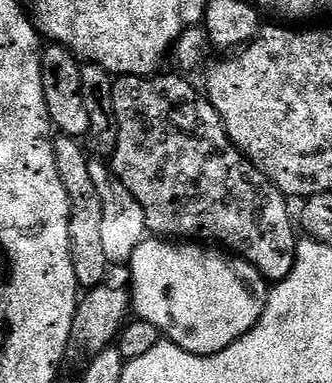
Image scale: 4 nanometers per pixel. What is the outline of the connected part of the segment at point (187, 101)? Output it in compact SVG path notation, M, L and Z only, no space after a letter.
M170 75L171 77L163 76L116 76L114 78L113 115L117 115L117 147L115 148L115 154L109 159L111 172L126 187L129 195L133 195L133 199L137 199L137 203L141 203L141 207L145 211L148 234L154 235L159 239L190 239L195 243L214 243L216 246L226 250L228 254L242 257L243 260L249 262L268 283L284 281L289 275L289 271L293 271L297 247L300 244L297 238L295 238L295 229L297 233L296 222L295 225L291 222L291 213L287 210L287 204L289 204L288 198L256 165L251 164L244 157L243 152L227 138L227 132L223 126L221 115L217 115L217 111L211 106L211 102L207 100L206 96L200 90L198 93L187 82L190 80L184 79L179 75Z

